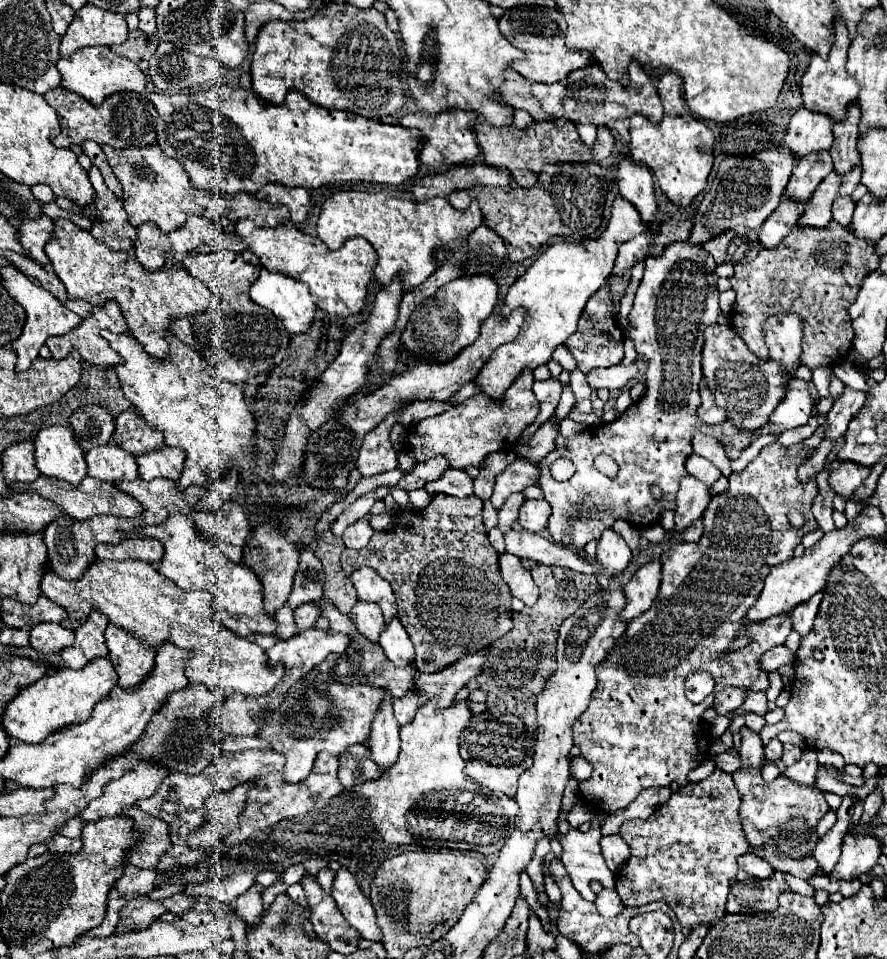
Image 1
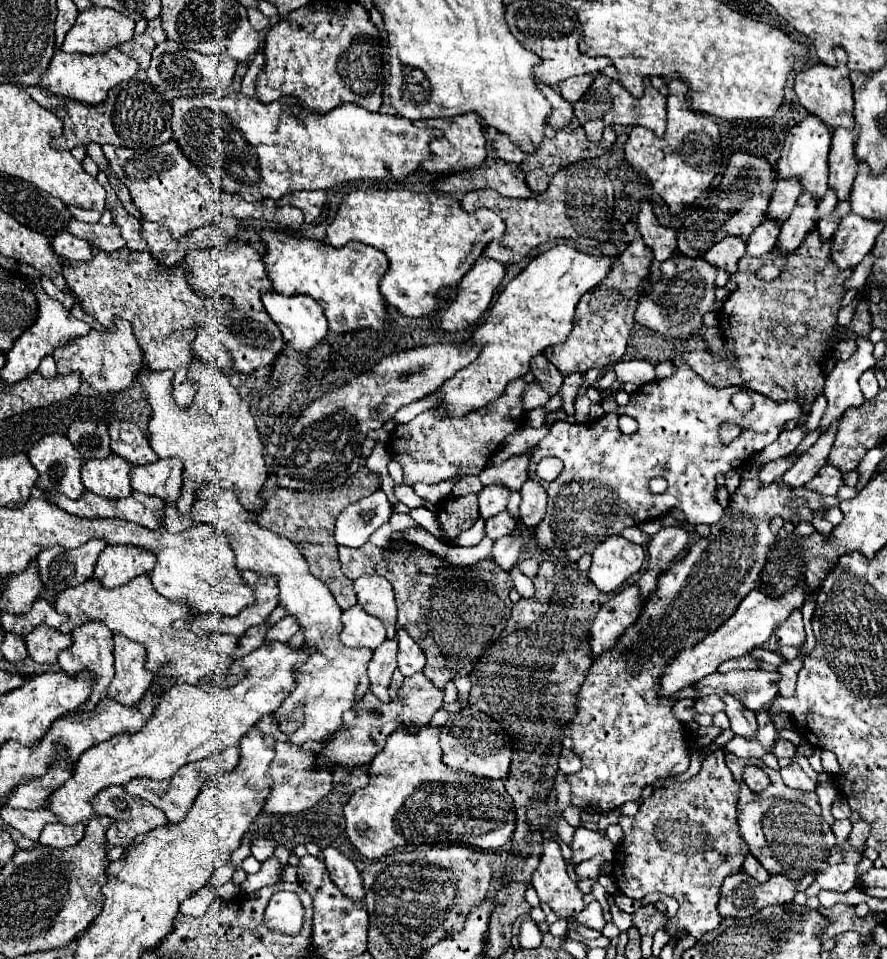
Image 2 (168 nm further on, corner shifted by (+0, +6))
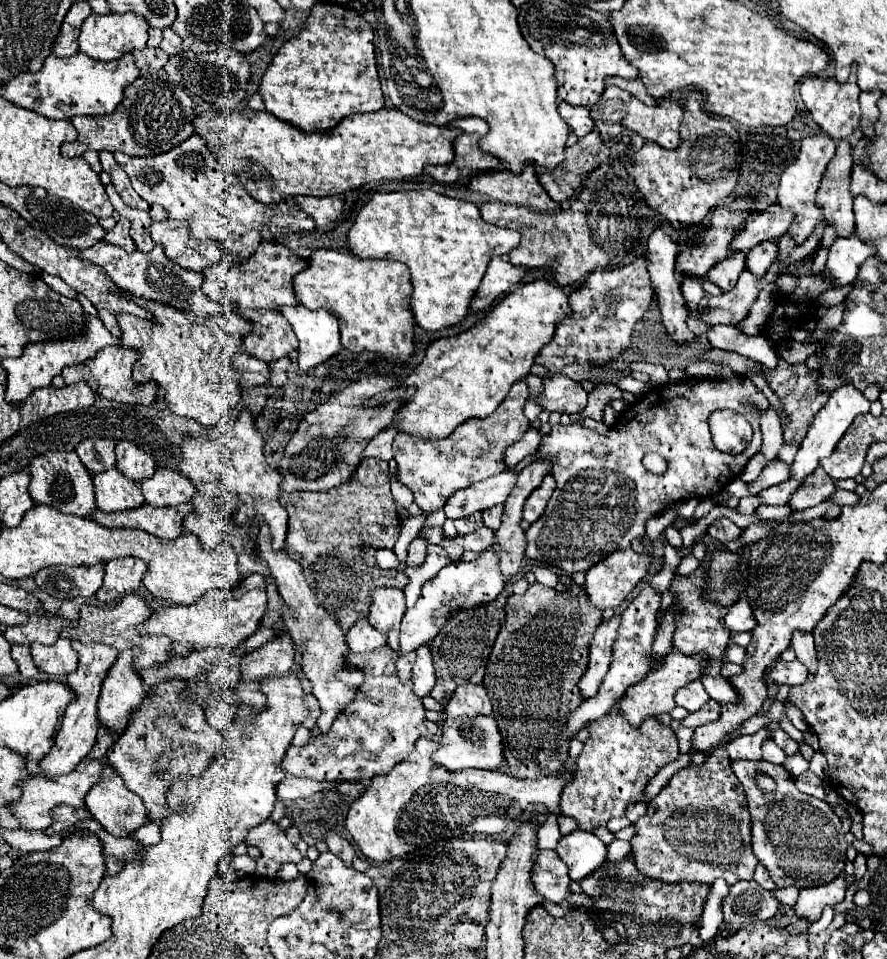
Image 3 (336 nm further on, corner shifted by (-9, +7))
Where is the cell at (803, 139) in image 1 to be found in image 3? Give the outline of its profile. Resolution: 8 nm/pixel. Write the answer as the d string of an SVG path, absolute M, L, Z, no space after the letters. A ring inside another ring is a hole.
M824 133L806 137L802 141L802 149L800 149L798 159L792 165L788 165L788 169L782 173L782 179L778 185L778 203L784 209L790 209L794 213L794 221L790 223L788 233L794 237L796 245L802 245L812 235L814 227L822 221L822 209L816 207L814 199L816 199L816 191L820 187L822 175L824 175L830 159L834 157L834 151L836 151L836 143L830 137L826 137Z

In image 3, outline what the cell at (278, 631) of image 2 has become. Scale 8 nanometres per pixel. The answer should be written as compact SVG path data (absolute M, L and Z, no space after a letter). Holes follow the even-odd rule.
M284 635L278 641L268 641L260 649L248 653L240 661L240 677L242 681L254 681L254 677L268 675L284 675L294 669L294 653L290 637Z

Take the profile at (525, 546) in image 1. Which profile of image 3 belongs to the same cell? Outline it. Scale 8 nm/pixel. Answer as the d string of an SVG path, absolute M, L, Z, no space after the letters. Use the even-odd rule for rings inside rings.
M494 551L482 553L482 557L474 563L450 563L440 569L440 573L422 585L422 593L412 609L406 609L402 627L400 627L400 651L398 655L406 655L416 651L420 645L428 645L446 625L448 617L458 609L470 609L478 605L486 605L494 601L504 589L504 579L498 569L498 555Z

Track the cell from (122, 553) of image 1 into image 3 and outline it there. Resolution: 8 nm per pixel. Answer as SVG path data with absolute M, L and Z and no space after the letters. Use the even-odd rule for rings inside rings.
M124 557L114 559L104 565L104 585L94 595L100 603L112 603L120 595L134 593L142 587L142 577L146 573L146 563L142 559Z

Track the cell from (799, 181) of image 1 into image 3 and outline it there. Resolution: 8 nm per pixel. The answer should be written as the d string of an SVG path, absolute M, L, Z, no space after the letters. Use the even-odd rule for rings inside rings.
M778 203L772 205L772 215L754 213L750 217L750 221L746 221L746 225L742 225L742 229L738 231L738 237L734 237L734 241L730 243L730 249L746 253L752 247L760 245L762 241L776 239L788 231L788 225L792 219L794 219L792 213L784 211Z

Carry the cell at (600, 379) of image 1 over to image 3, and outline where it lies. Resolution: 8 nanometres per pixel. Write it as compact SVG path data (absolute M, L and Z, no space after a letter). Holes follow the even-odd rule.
M550 373L542 379L544 391L536 397L536 403L544 411L558 411L558 413L580 413L586 407L588 393L580 387L580 383L562 377L558 373Z

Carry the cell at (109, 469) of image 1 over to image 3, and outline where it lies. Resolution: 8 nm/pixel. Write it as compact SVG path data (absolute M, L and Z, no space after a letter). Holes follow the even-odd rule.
M118 469L102 471L94 475L92 481L96 493L96 507L104 513L126 511L144 505L140 487L122 473L118 473Z

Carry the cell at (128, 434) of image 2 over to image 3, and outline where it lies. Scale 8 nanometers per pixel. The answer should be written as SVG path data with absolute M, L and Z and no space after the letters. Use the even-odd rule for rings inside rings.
M120 441L116 445L114 453L116 453L116 469L124 477L128 477L136 483L152 477L154 471L156 471L154 459L148 453L144 453L140 447L136 447L128 441Z

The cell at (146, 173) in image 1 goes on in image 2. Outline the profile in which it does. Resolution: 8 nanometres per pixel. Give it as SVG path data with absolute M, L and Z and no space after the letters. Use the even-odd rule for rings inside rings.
M167 142L155 146L149 152L133 150L133 148L115 148L105 144L103 152L109 160L111 170L119 176L119 180L129 188L133 204L141 212L141 220L157 222L161 228L165 226L173 240L179 236L199 228L201 224L211 222L215 216L223 214L223 188L215 184L209 176L205 176L205 191L199 191L197 183L201 178L199 171L179 150L177 142Z

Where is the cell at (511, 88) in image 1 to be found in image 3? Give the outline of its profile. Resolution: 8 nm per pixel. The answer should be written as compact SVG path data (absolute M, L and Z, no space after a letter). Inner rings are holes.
M562 101L558 111L560 111L560 117L570 125L570 129L574 131L574 135L578 139L588 135L594 129L594 121L590 117L590 109L586 109L586 107L572 107L572 105L566 105Z

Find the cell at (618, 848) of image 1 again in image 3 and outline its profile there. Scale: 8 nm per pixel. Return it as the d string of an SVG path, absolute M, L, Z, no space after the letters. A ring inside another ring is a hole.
M576 829L570 835L560 837L556 853L558 857L562 857L562 861L566 861L570 879L580 881L604 863L606 845L594 833L584 833Z

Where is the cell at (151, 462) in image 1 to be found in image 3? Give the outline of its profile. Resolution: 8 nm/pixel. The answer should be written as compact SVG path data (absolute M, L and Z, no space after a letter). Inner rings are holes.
M158 469L150 479L142 481L140 491L146 503L152 507L172 507L188 503L196 493L192 481L170 469Z

